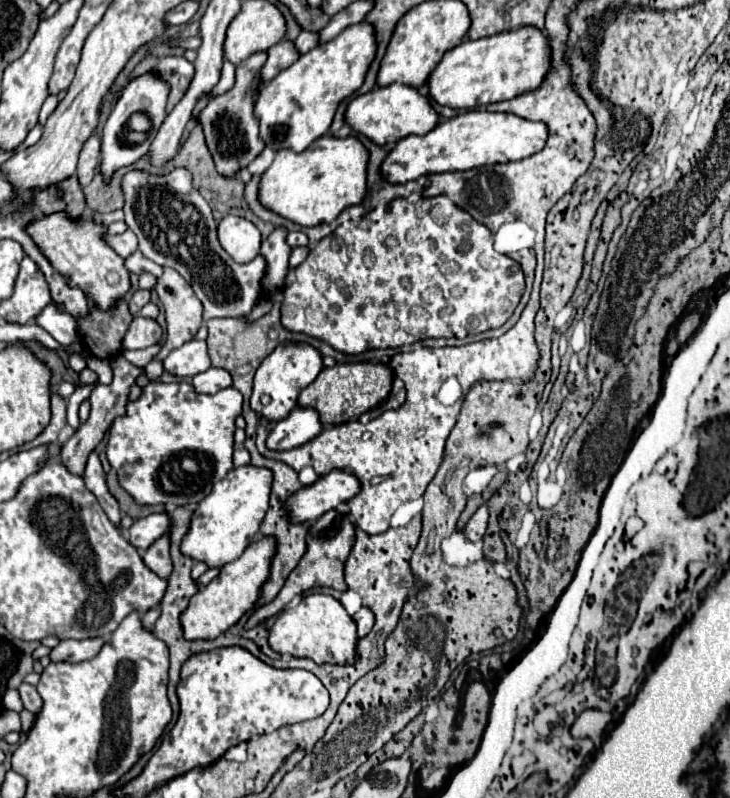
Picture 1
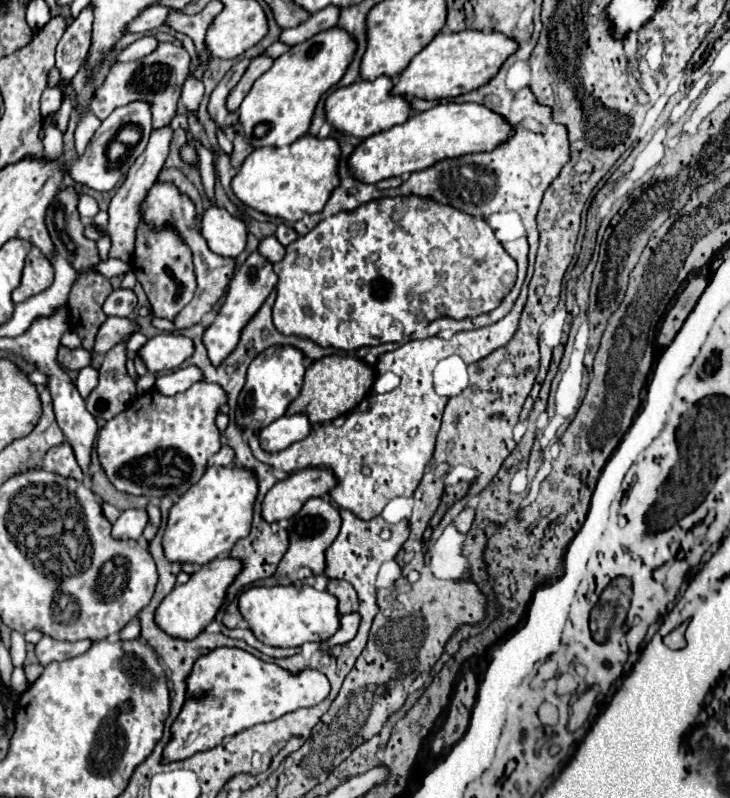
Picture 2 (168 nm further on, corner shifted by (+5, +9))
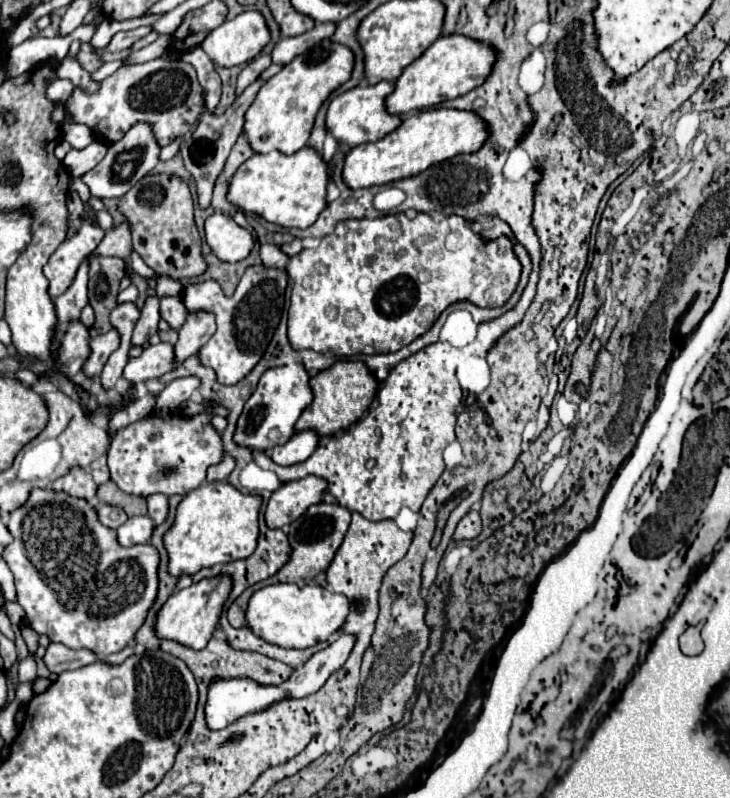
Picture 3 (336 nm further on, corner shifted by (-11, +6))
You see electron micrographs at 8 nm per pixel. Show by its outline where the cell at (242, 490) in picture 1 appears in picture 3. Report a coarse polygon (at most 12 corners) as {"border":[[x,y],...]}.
{"border":[[204,482],[164,534],[168,574],[248,558],[260,496]]}

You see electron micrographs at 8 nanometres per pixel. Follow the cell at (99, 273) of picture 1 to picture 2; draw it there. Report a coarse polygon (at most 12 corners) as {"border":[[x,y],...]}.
{"border":[[94,226],[101,235],[96,242],[98,255],[102,261],[108,259],[111,247],[109,235],[104,227]]}

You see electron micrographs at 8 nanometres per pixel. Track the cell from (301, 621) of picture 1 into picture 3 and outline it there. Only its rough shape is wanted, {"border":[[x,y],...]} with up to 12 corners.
{"border":[[270,584],[246,624],[282,648],[308,648],[340,630],[344,594],[318,584]]}

